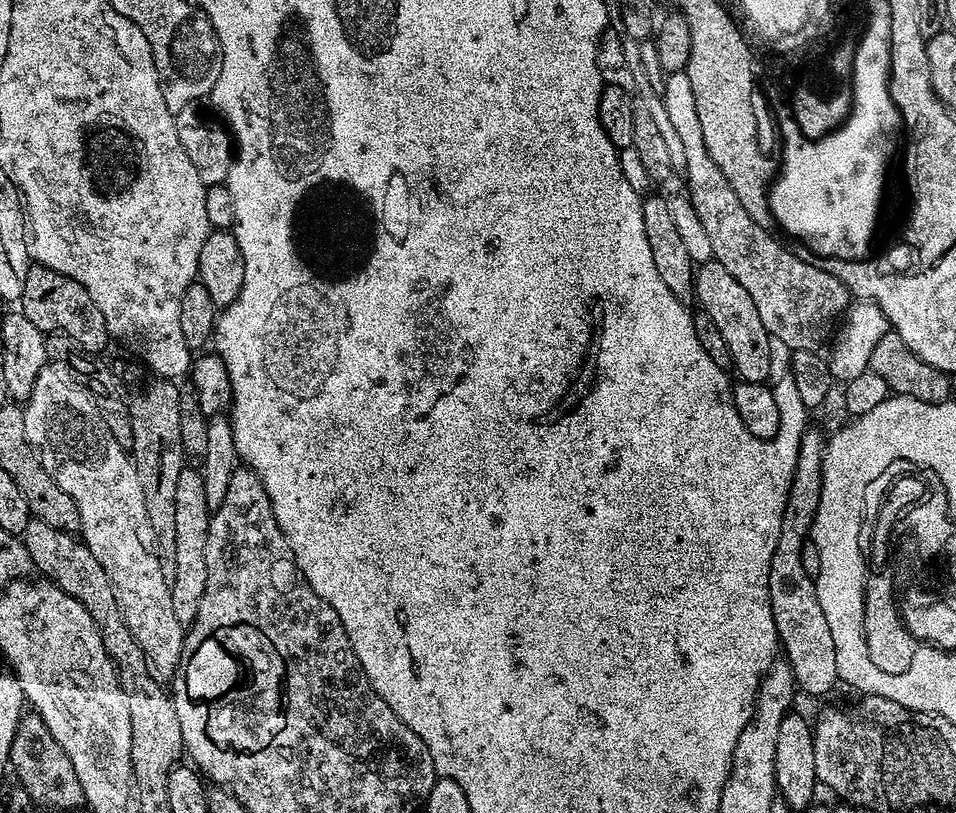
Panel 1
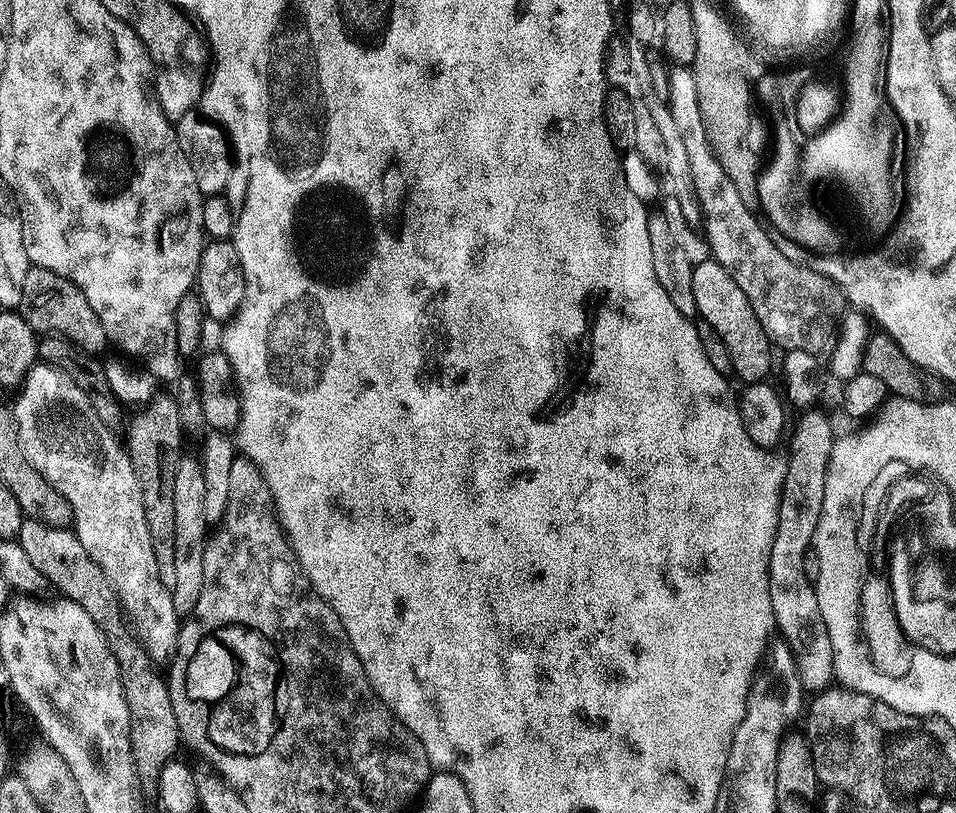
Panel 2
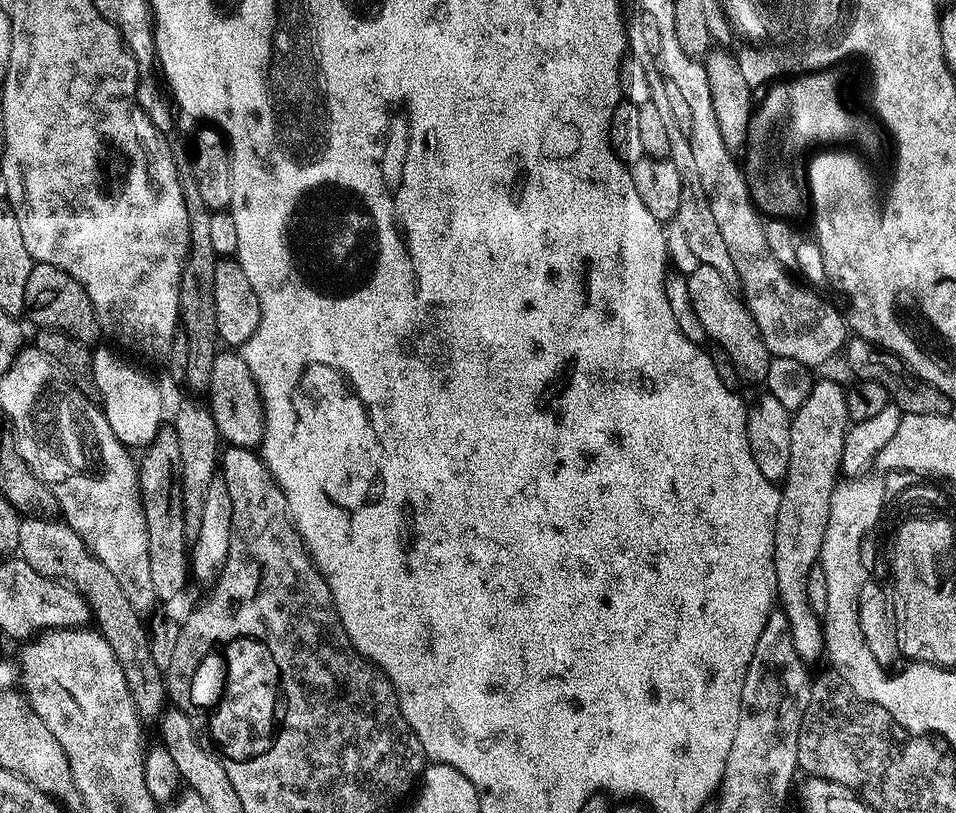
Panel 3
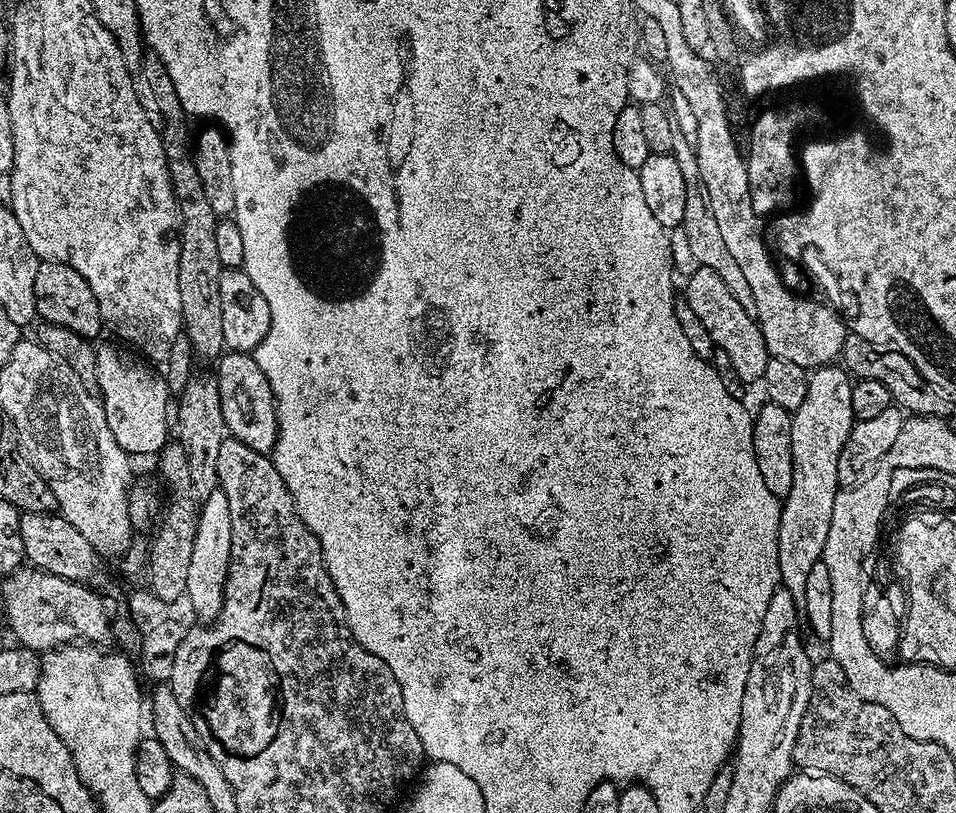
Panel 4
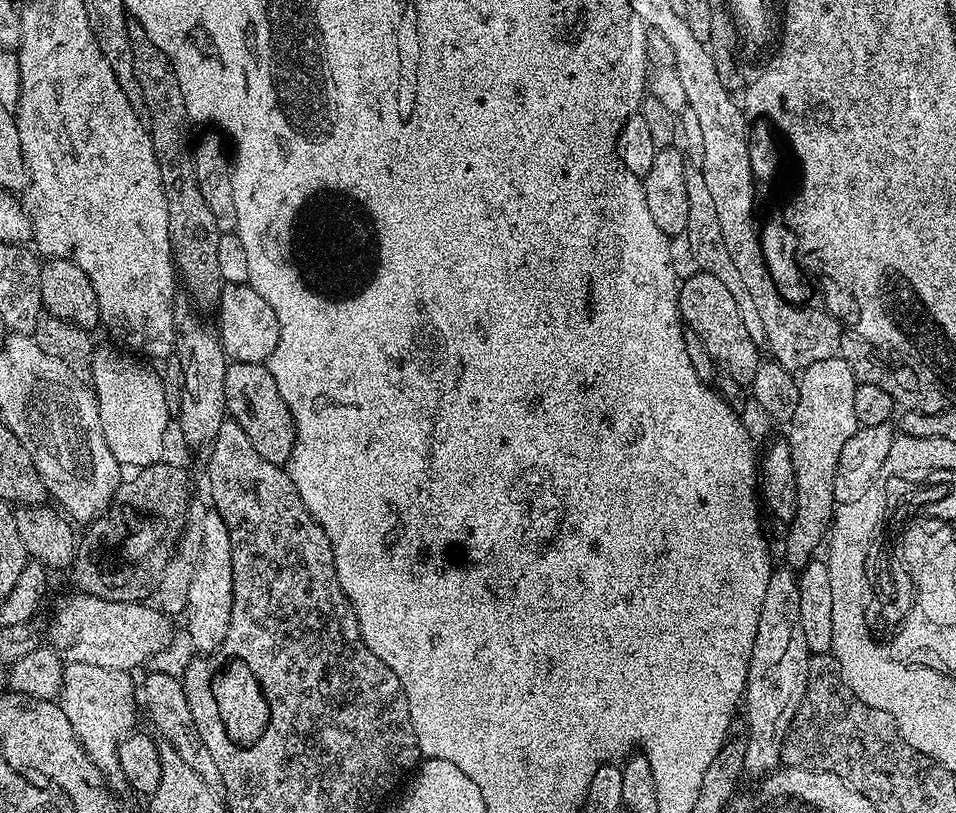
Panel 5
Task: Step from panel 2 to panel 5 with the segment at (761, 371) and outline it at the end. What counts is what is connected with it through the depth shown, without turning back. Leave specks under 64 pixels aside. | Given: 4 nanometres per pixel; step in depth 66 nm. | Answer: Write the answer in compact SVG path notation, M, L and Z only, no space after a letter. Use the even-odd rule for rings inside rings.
M702 271L685 279L679 285L679 289L680 318L685 329L698 334L706 350L710 352L723 371L738 378L740 384L751 385L754 374L762 363L761 349L754 339L750 338L733 295L726 290L726 286L714 274Z

